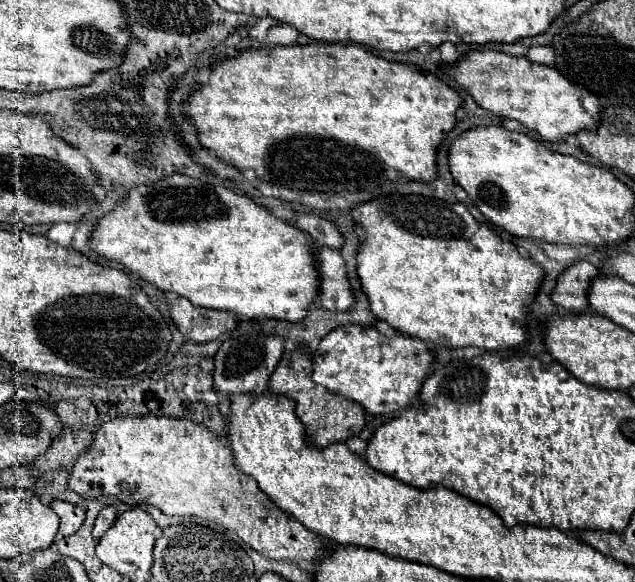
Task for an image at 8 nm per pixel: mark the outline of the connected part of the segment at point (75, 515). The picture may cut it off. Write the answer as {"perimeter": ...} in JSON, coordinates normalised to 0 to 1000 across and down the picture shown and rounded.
{"perimeter":[[[85,857],[79,871],[94,888],[94,919],[101,919],[101,923],[117,919],[126,909],[126,902],[132,899],[132,875],[126,868]]]}

